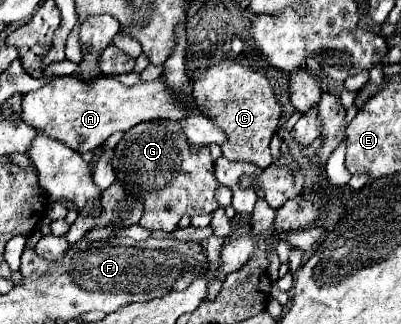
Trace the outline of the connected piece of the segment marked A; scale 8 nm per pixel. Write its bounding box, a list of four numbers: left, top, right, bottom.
[20,75,188,153]

